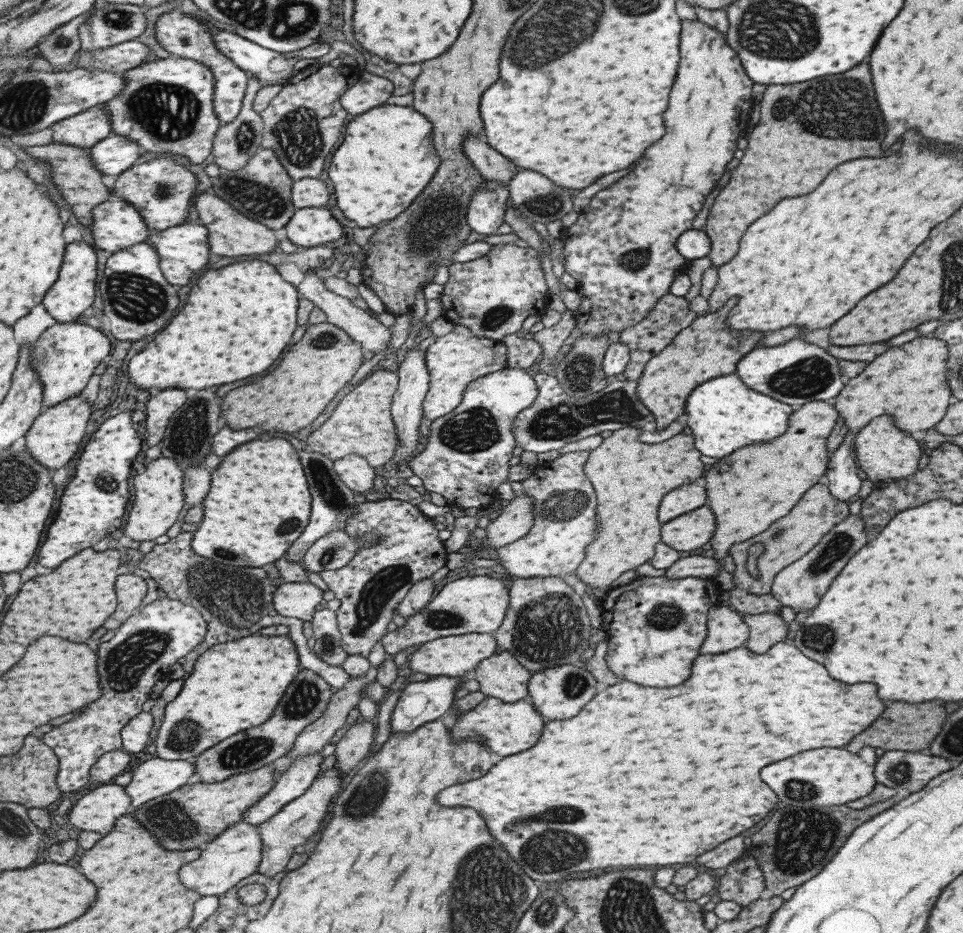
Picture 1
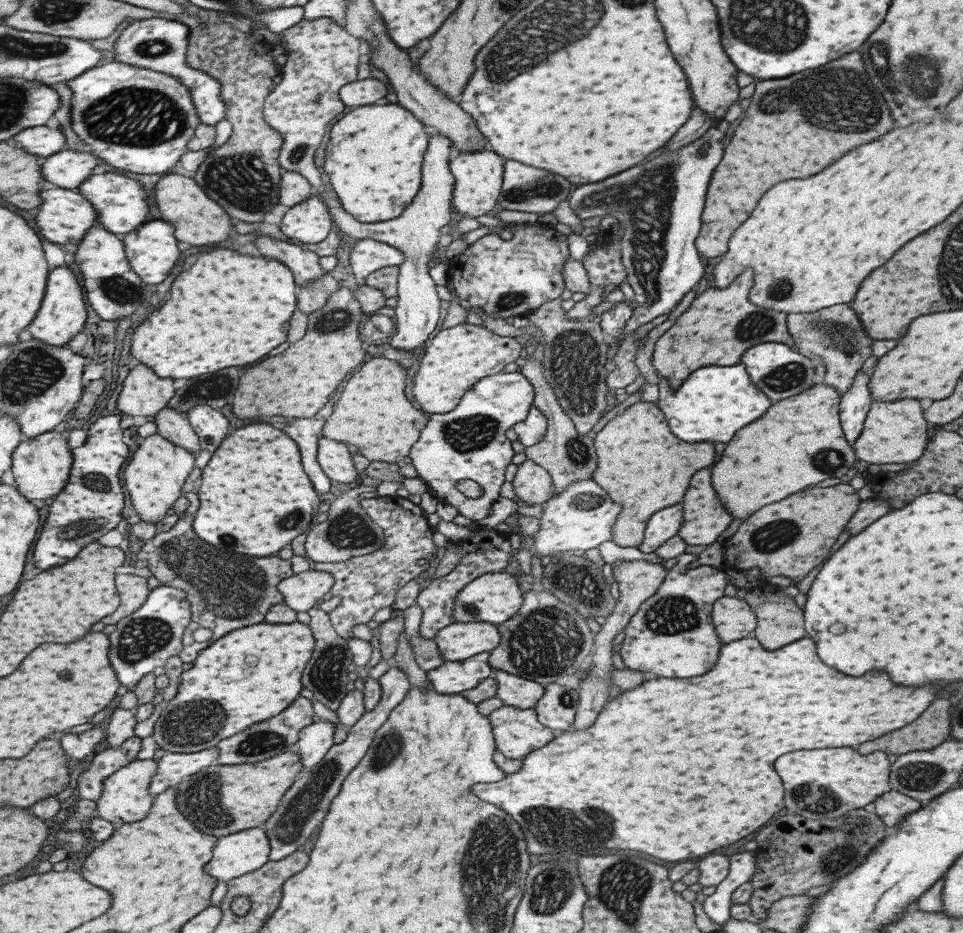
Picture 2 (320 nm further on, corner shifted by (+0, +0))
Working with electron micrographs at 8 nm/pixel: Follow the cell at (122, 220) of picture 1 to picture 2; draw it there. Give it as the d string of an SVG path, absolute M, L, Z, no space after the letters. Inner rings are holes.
M47 187L40 196L43 199L42 205L37 208L38 213L35 215L37 228L46 241L55 244L64 244L70 247L78 246L87 236L89 230L99 226L98 212L93 203L85 198L80 192L73 189L61 187Z

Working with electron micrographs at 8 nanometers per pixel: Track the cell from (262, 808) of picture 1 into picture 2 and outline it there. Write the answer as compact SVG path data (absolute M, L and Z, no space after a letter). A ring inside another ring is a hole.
M315 721L300 732L299 742L295 744L304 762L305 768L318 765L333 745L333 733L336 728L327 721Z

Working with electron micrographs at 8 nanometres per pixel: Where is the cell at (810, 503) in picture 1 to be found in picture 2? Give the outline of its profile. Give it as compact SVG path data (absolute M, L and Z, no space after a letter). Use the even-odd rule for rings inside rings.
M844 480L824 488L799 490L799 492L794 492L775 504L767 504L767 506L759 508L757 512L750 514L738 526L735 534L723 541L725 565L735 569L756 570L759 572L761 582L771 578L771 576L783 576L797 584L811 568L815 568L817 564L821 564L827 558L833 542L837 540L837 536L841 534L841 530L845 528L845 524L849 522L849 518L853 516L859 503L856 490Z

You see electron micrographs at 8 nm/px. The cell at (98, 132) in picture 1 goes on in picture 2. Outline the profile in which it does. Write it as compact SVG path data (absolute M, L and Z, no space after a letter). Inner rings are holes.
M37 126L27 128L19 132L11 140L11 144L22 148L29 154L36 154L42 158L53 156L67 148L65 134L61 128L49 128L49 126Z

